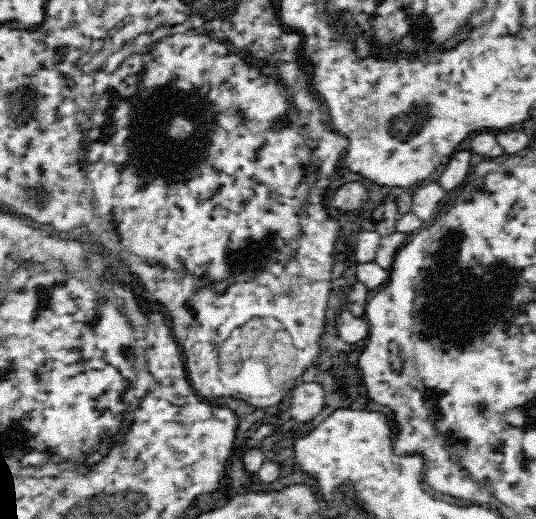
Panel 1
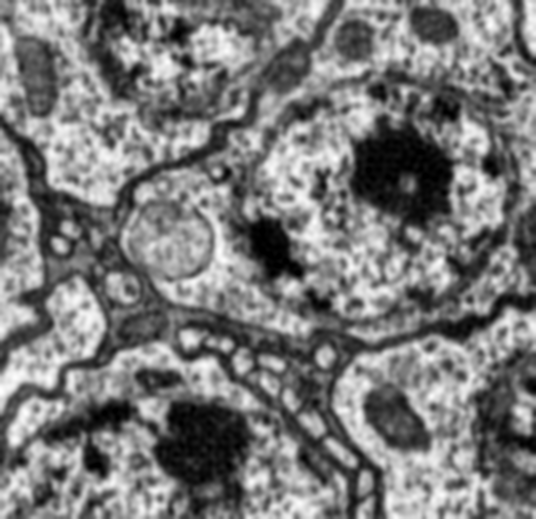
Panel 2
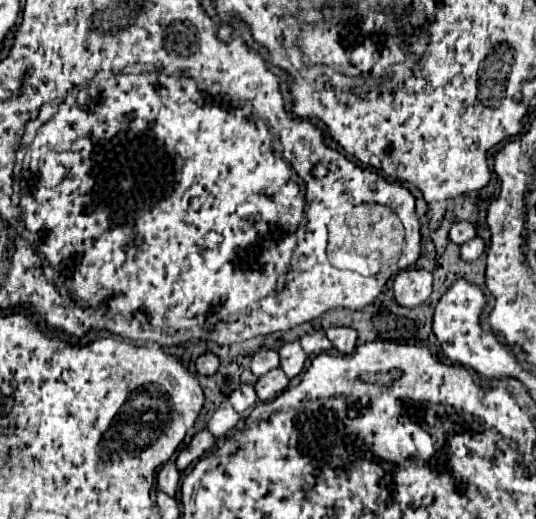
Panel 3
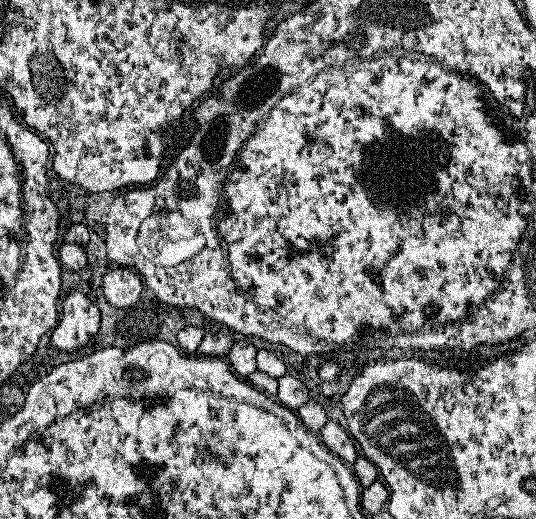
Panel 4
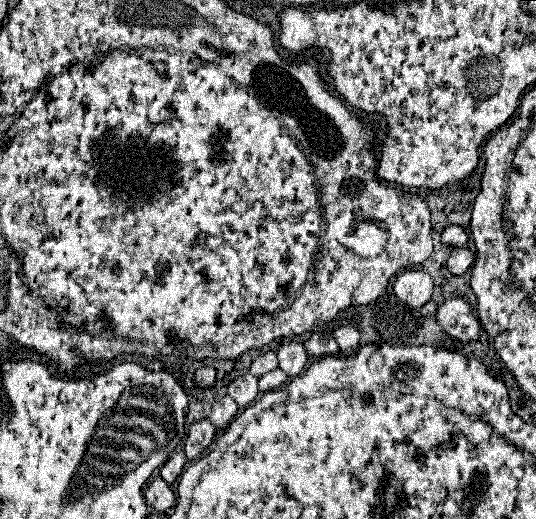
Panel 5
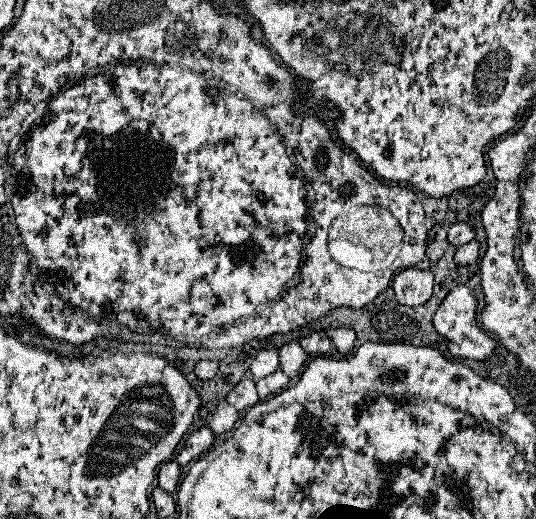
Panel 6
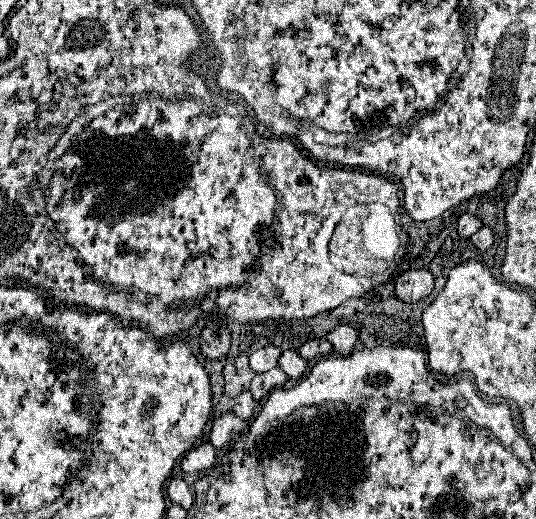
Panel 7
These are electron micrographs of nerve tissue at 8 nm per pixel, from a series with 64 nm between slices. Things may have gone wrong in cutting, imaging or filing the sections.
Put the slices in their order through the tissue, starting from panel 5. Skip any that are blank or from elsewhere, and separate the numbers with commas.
5, 4, 6, 3, 2, 1, 7

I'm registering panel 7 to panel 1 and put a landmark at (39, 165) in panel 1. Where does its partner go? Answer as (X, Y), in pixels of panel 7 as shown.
(153, 41)

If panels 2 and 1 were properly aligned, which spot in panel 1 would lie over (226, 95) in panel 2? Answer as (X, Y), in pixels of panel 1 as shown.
(107, 316)

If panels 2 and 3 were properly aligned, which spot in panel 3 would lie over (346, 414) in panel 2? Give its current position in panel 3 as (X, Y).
(189, 414)

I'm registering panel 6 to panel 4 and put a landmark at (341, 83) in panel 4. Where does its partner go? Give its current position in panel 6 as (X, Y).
(194, 83)

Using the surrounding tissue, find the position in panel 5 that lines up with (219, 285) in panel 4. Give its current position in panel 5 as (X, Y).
(316, 285)

